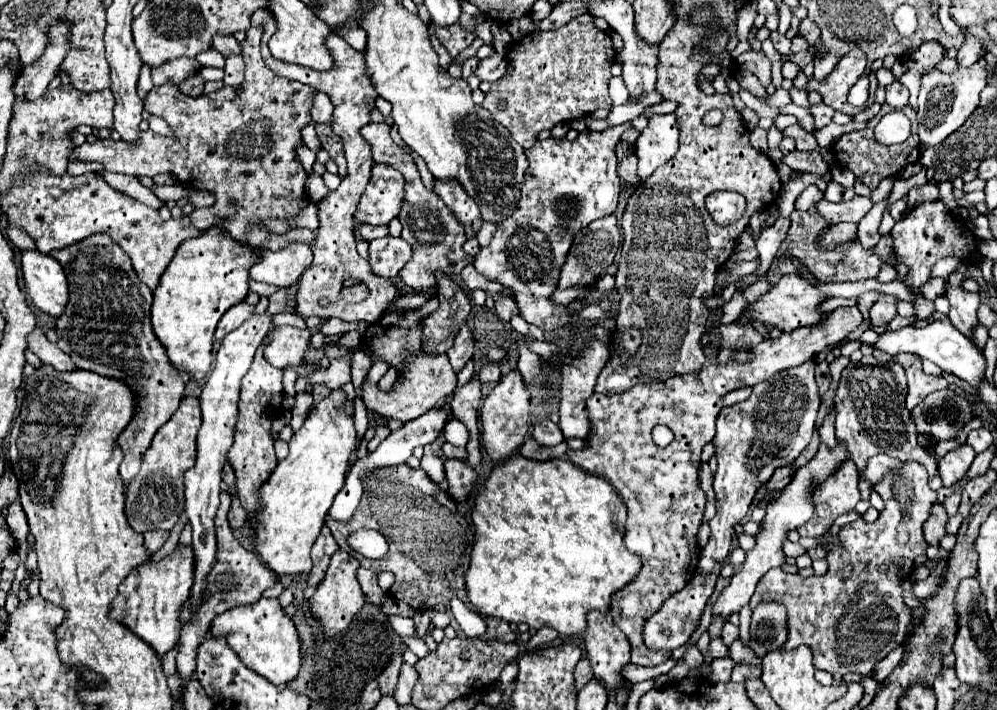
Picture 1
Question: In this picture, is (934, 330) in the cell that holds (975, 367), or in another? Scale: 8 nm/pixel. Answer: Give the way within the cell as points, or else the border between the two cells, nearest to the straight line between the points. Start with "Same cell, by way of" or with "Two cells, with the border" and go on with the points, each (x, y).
Same cell, by way of (962, 343)

